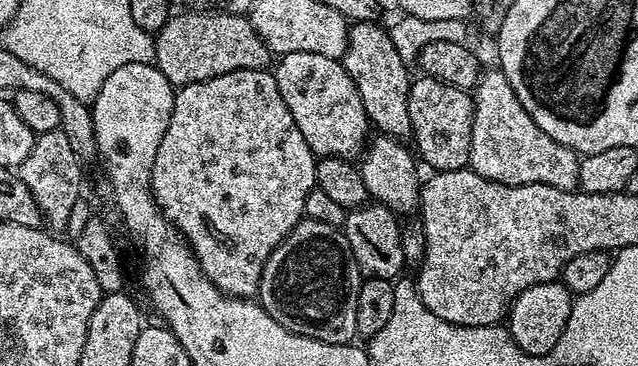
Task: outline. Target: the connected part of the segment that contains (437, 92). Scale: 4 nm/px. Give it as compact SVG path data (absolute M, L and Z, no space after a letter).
M431 76L419 77L411 83L408 94L408 118L417 159L434 172L467 167L472 150L473 95L467 89L448 86Z

